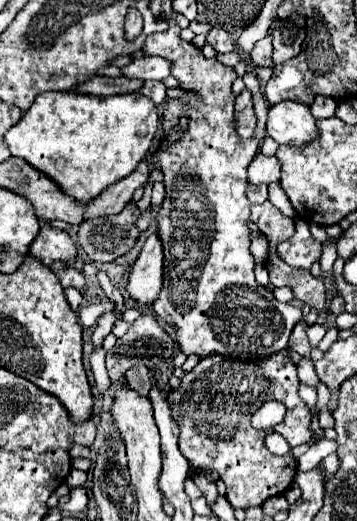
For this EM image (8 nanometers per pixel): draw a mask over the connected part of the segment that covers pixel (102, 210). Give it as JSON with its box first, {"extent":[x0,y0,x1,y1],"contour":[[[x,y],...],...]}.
{"extent":[84,160,150,220],"contour":[[[142,160],[138,164],[136,172],[132,172],[132,176],[128,176],[128,180],[120,180],[120,184],[112,184],[112,188],[108,188],[108,192],[102,192],[102,196],[98,200],[92,200],[92,204],[86,206],[84,220],[120,214],[122,208],[132,200],[134,190],[144,186],[144,182],[148,180],[148,172],[150,172],[148,160]]]}

